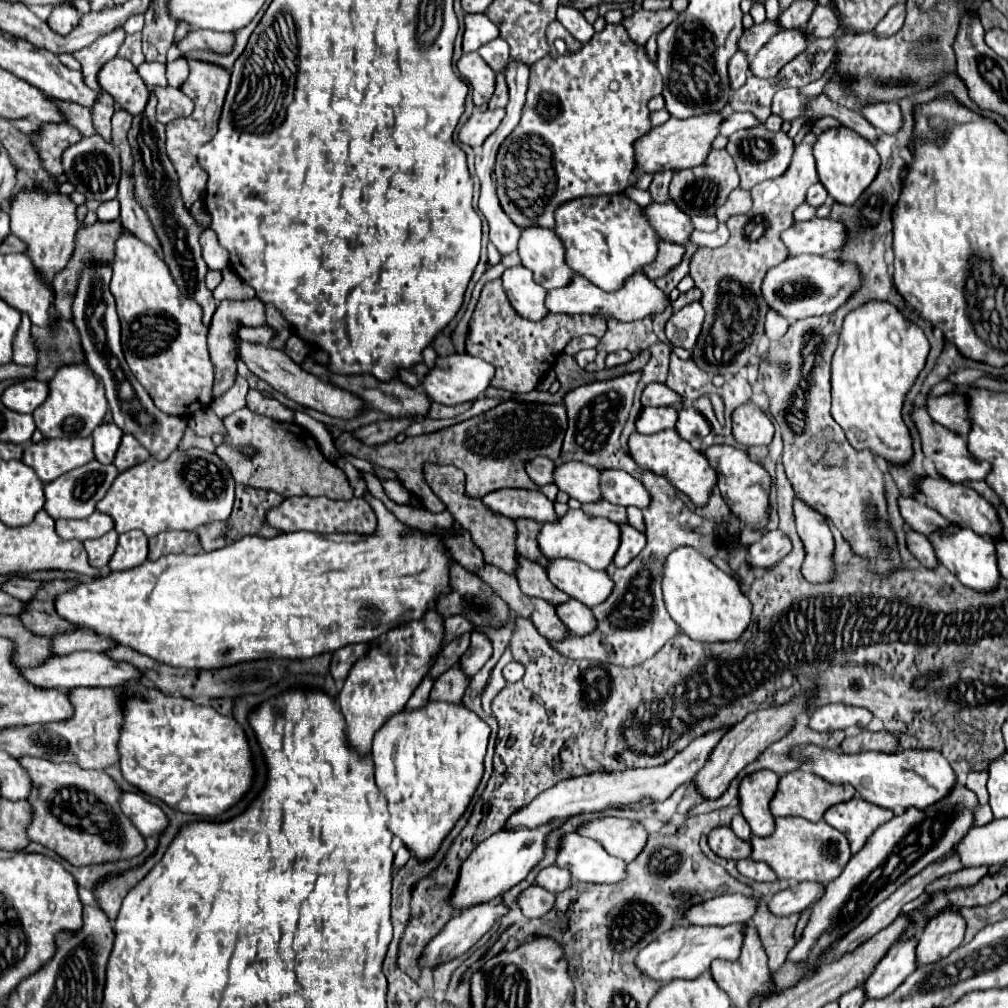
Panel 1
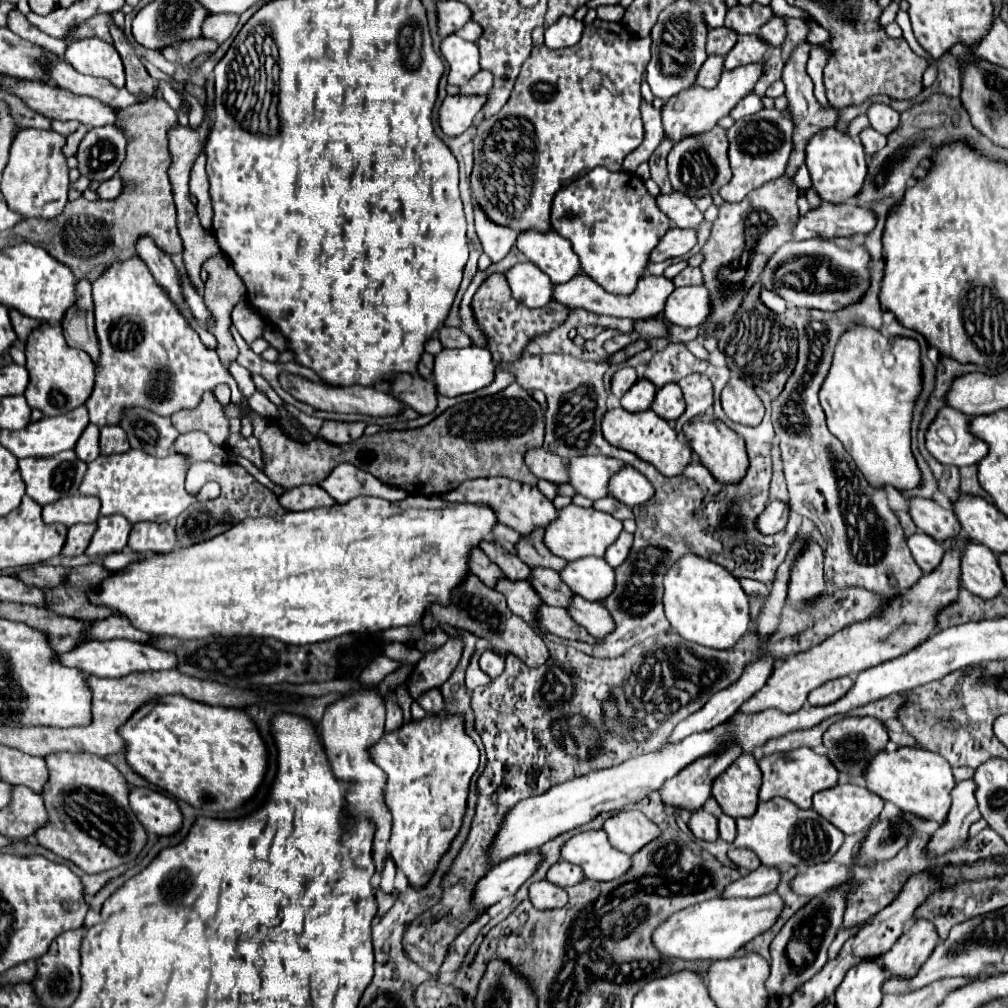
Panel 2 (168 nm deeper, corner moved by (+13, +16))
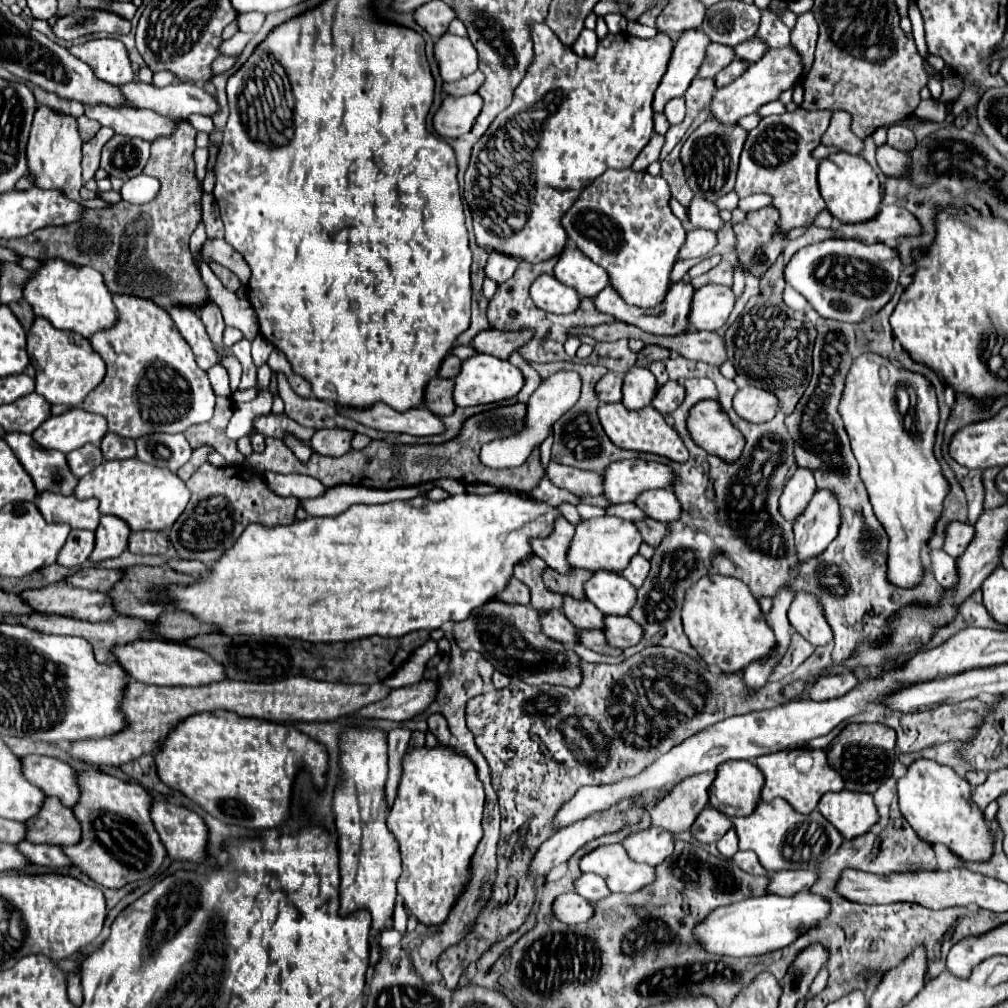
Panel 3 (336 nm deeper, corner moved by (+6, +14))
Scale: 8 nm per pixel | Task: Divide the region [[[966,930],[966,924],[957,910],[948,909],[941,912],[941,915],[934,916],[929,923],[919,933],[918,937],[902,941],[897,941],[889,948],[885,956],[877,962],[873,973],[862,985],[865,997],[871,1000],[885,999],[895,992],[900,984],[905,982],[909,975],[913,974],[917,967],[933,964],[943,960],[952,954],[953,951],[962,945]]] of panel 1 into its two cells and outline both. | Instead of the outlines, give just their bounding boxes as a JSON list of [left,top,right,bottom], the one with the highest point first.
[[916,909,966,966],[862,937,917,1000]]

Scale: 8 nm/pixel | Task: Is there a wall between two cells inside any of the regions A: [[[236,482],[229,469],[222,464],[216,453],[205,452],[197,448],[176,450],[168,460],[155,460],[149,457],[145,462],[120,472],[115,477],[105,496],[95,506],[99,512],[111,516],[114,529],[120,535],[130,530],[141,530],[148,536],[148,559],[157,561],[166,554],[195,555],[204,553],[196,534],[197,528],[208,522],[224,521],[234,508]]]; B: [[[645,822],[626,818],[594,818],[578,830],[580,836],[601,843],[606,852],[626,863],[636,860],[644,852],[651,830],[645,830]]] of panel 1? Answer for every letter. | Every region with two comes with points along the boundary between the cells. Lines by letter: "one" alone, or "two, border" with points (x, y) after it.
A: two, border (195, 531), (166, 530), (148, 538)
B: one

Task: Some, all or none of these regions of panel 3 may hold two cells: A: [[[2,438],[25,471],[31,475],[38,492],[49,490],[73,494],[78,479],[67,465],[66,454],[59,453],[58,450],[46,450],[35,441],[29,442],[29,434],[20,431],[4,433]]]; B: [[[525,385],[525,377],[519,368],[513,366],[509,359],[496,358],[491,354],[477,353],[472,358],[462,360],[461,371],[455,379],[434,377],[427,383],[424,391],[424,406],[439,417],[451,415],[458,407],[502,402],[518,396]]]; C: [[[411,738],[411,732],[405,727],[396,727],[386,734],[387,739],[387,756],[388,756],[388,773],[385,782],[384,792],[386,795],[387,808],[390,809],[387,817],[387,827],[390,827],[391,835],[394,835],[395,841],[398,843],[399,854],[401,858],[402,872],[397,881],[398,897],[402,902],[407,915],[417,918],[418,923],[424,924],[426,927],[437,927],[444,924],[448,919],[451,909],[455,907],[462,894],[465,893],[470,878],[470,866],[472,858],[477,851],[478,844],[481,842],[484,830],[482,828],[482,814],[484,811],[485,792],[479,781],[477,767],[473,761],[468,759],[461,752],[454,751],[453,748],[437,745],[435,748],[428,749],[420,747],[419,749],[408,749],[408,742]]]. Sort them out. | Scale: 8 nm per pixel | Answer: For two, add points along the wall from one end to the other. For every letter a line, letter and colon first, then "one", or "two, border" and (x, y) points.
A: one
B: two, border (454, 379), (451, 396), (458, 406)
C: two, border (407, 748), (400, 763), (402, 772), (399, 775), (397, 792), (390, 809)

